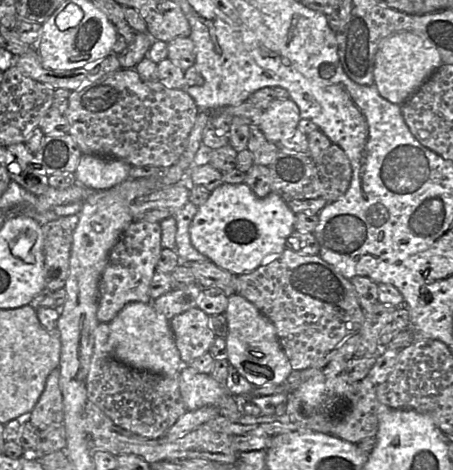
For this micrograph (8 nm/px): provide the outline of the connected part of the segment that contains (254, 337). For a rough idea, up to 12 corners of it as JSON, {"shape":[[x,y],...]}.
{"shape":[[228,297],[227,360],[255,387],[293,369],[274,324]]}

